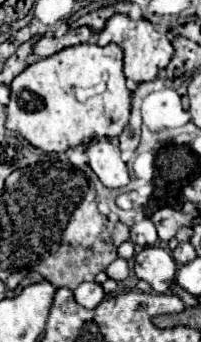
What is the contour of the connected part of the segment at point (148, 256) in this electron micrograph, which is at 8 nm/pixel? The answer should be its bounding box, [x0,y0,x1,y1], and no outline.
[135,246,177,292]

